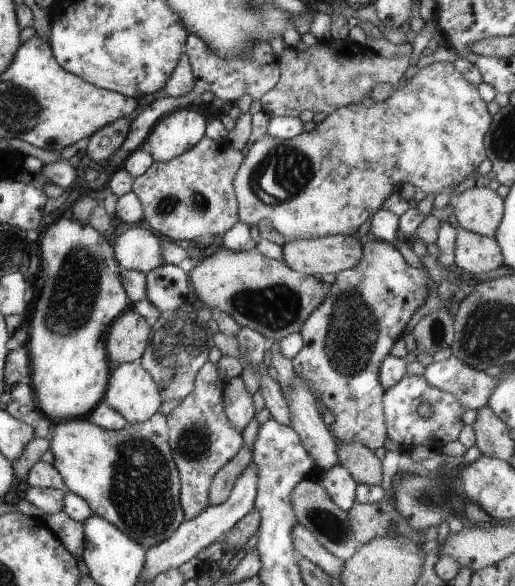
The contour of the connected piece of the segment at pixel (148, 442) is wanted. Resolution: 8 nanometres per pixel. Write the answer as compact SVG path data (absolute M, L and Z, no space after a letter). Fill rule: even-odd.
M156 412L142 423L128 422L122 429L107 430L93 424L88 416L62 420L50 429L49 449L54 454L54 467L60 472L68 491L88 502L94 514L115 525L146 549L168 539L185 520L181 506L181 475L169 446L167 416Z

